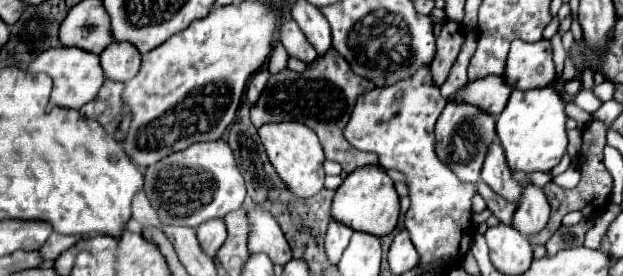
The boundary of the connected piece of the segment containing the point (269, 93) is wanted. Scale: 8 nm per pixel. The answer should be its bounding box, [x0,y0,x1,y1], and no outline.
[251,50,377,174]

